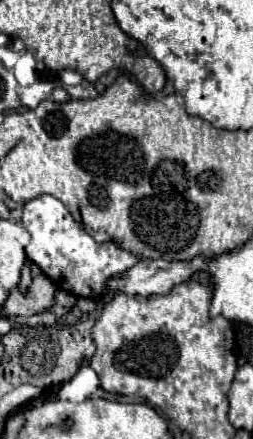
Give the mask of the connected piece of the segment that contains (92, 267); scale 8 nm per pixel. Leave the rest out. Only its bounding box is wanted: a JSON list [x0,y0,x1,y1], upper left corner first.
[21,195,139,301]

